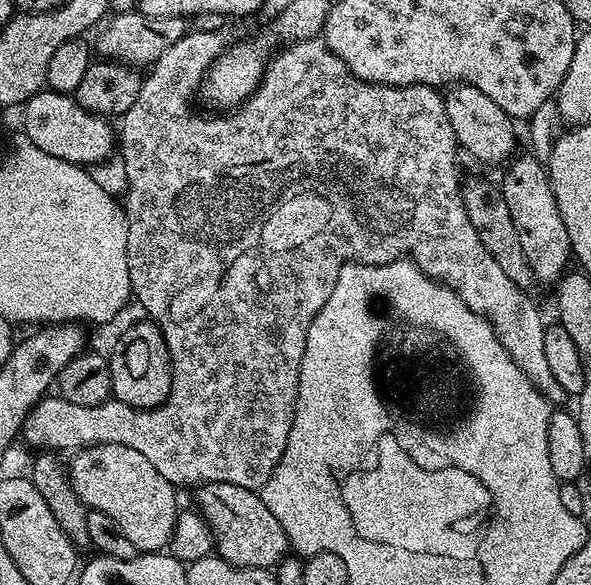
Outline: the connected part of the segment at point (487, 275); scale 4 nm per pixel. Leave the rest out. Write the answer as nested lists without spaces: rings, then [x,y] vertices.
[[[185,33],[182,39],[178,39],[178,43],[174,43],[174,47],[170,47],[170,51],[166,51],[166,55],[159,57],[150,66],[147,70],[148,77],[146,73],[141,80],[134,107],[130,107],[130,111],[126,111],[118,121],[118,157],[124,162],[128,180],[123,207],[128,215],[126,263],[130,275],[130,293],[131,296],[136,296],[137,303],[148,312],[145,314],[155,321],[156,326],[162,331],[168,356],[172,358],[172,393],[168,400],[156,409],[129,409],[115,399],[103,401],[94,407],[82,407],[82,403],[70,403],[59,395],[45,395],[24,420],[23,440],[37,445],[35,448],[40,451],[79,451],[88,449],[91,445],[118,443],[122,447],[134,447],[134,451],[140,452],[145,459],[150,459],[151,465],[159,474],[164,475],[175,487],[196,487],[201,483],[234,483],[234,487],[259,491],[264,488],[266,479],[270,479],[274,467],[278,467],[286,451],[298,403],[306,335],[312,317],[318,315],[322,307],[326,307],[334,274],[340,266],[349,263],[385,265],[403,261],[407,257],[430,280],[439,281],[457,293],[462,303],[470,307],[470,311],[485,317],[500,341],[501,350],[524,372],[533,387],[553,406],[563,406],[560,404],[568,401],[570,395],[562,391],[562,387],[558,387],[550,367],[546,367],[546,351],[542,351],[546,321],[540,318],[539,307],[527,297],[528,293],[523,288],[511,282],[509,276],[498,267],[498,263],[479,241],[478,232],[474,231],[470,219],[467,218],[466,207],[463,206],[461,197],[462,181],[456,178],[458,146],[454,127],[450,127],[450,119],[446,116],[443,96],[430,85],[375,85],[358,79],[346,67],[346,63],[342,63],[342,59],[338,59],[328,50],[323,40],[313,39],[298,41],[281,48],[284,50],[267,62],[264,77],[256,92],[239,109],[227,115],[217,116],[220,117],[217,121],[211,121],[210,118],[192,110],[192,96],[195,93],[197,96],[208,68],[222,52],[220,39],[220,33]]]

